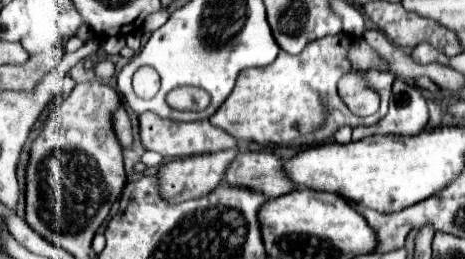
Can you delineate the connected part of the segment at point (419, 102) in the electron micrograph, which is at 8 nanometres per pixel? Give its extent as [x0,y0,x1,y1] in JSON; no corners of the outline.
[353,78,429,140]

